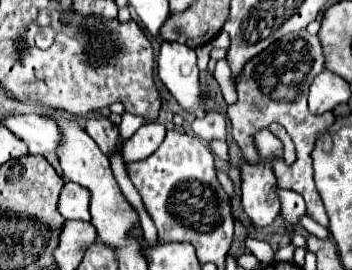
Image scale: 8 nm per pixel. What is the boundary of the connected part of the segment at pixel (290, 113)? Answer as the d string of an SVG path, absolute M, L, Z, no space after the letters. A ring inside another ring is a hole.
M306 29L298 33L284 35L270 47L266 47L262 53L252 57L242 73L236 77L236 91L238 101L234 105L228 105L226 115L232 123L232 137L242 149L242 157L256 165L260 161L260 153L254 143L256 131L264 129L270 123L280 123L290 133L294 145L296 145L296 161L292 165L286 165L282 157L272 159L272 169L278 179L278 187L292 189L300 193L306 201L306 215L312 217L316 223L328 227L328 215L322 203L322 197L314 185L314 171L312 171L312 149L316 145L316 137L328 131L330 125L334 125L334 119L324 119L322 115L312 115L308 111L308 87L312 79L324 71L324 53L322 43L318 35L310 35Z

